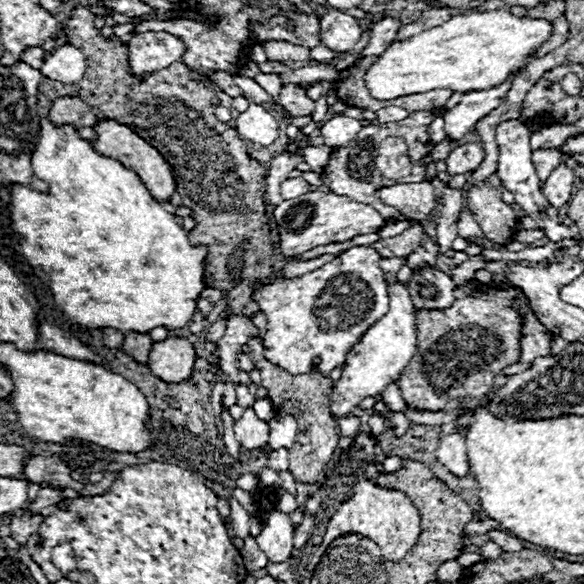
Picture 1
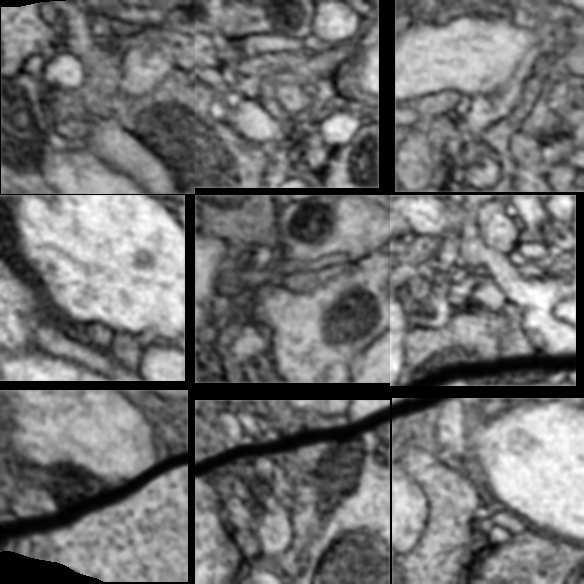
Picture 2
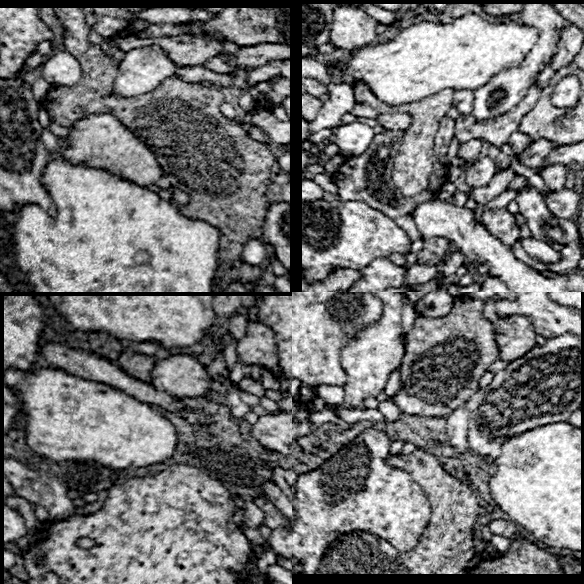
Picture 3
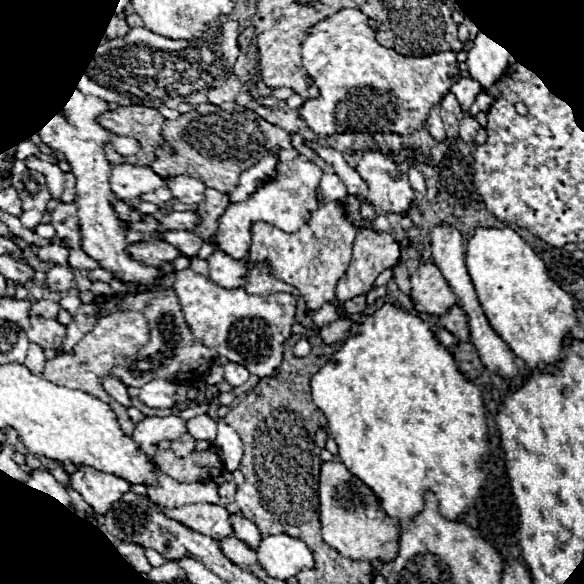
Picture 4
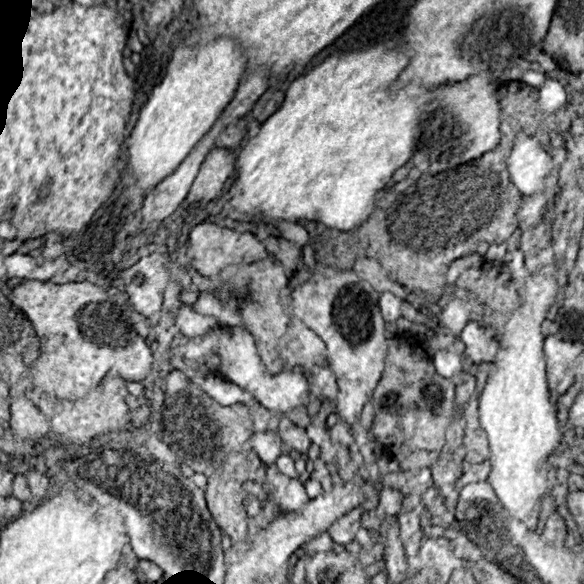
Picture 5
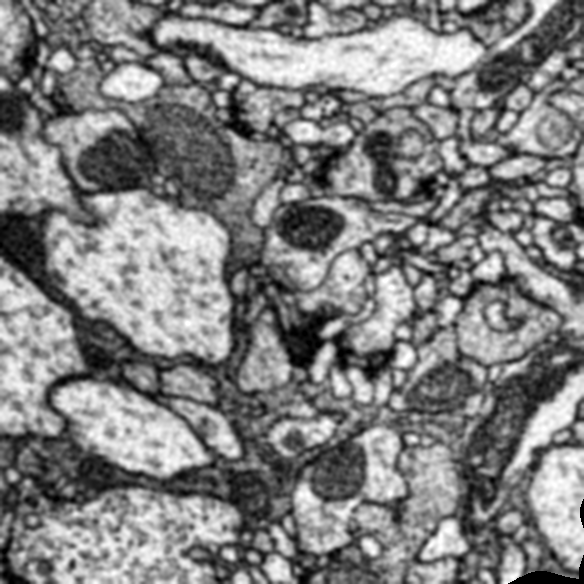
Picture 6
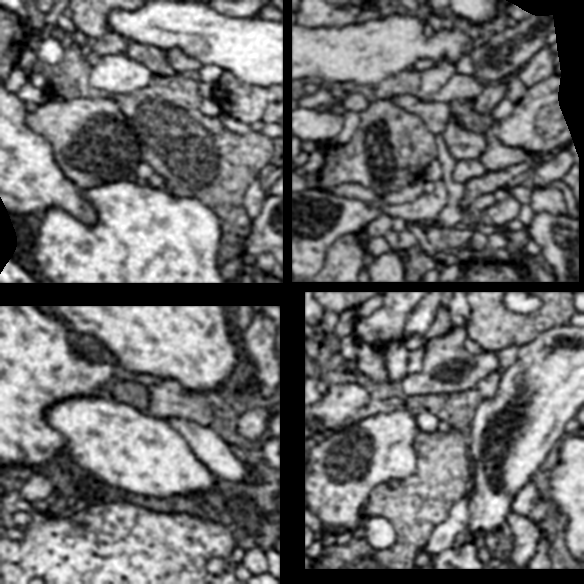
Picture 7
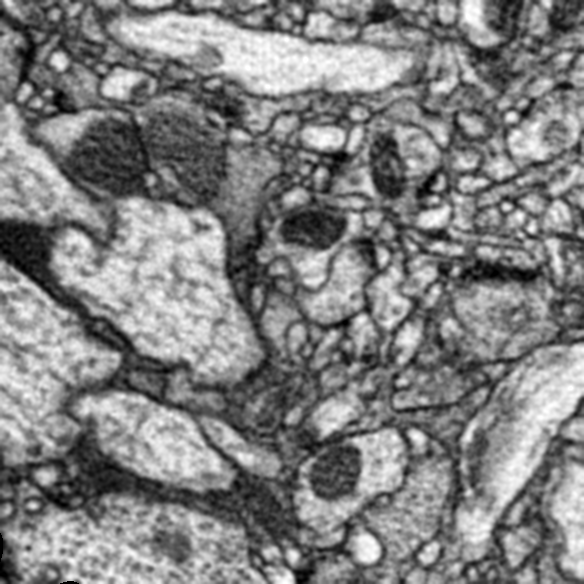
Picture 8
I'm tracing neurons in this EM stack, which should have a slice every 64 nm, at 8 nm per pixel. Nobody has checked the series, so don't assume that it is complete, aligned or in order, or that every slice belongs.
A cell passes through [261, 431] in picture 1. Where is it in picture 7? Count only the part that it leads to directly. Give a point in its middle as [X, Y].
[343, 402]

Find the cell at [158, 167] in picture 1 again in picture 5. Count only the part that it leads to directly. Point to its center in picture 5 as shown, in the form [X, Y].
[462, 122]

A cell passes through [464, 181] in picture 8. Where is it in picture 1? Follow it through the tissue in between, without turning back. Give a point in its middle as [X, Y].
[464, 159]

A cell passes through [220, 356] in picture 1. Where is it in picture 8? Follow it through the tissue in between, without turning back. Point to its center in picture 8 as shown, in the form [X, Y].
[279, 315]

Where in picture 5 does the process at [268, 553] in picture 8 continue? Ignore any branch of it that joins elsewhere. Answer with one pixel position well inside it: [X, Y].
[51, 251]

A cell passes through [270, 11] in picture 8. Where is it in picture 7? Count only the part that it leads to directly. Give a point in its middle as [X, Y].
[247, 8]

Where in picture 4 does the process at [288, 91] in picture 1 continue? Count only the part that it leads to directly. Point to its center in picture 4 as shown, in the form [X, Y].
[184, 445]

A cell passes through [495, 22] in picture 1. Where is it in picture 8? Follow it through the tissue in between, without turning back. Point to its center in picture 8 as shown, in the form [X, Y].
[267, 64]

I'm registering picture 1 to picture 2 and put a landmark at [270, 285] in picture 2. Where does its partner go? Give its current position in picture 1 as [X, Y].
[261, 278]

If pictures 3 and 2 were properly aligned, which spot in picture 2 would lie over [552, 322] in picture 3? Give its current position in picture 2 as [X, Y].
[554, 338]

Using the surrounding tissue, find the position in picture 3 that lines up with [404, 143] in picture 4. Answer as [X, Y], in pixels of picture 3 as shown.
[297, 462]

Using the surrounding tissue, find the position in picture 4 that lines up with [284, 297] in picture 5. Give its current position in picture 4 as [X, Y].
[298, 287]

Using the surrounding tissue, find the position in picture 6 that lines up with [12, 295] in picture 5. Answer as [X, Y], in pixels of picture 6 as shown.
[312, 567]

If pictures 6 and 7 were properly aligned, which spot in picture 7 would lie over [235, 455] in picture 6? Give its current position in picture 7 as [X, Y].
[223, 469]

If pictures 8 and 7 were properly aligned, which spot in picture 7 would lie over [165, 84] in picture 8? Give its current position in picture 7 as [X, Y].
[156, 74]

